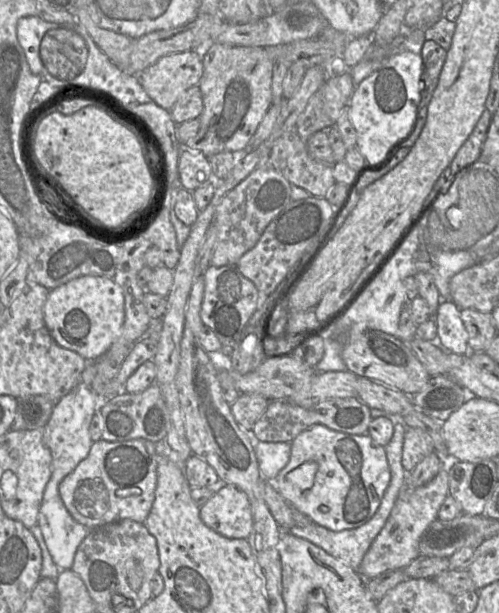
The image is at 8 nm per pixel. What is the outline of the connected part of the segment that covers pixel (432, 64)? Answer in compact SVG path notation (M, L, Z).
M425 40L421 49L423 60L421 100L418 107L428 107L446 59L447 51L433 40Z

